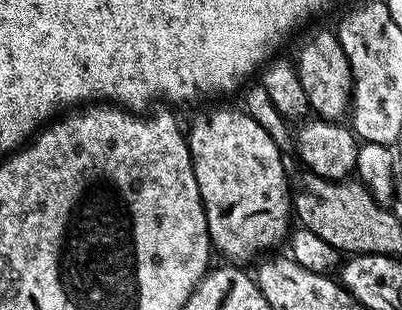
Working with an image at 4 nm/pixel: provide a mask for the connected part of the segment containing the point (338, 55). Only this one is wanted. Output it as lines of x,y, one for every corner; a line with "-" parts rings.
313,27
309,28
310,36
298,47
298,59
293,60
294,70
298,73
300,85
304,85
309,110
319,119
342,121
347,118
354,91
350,62
344,57
344,49
333,30

